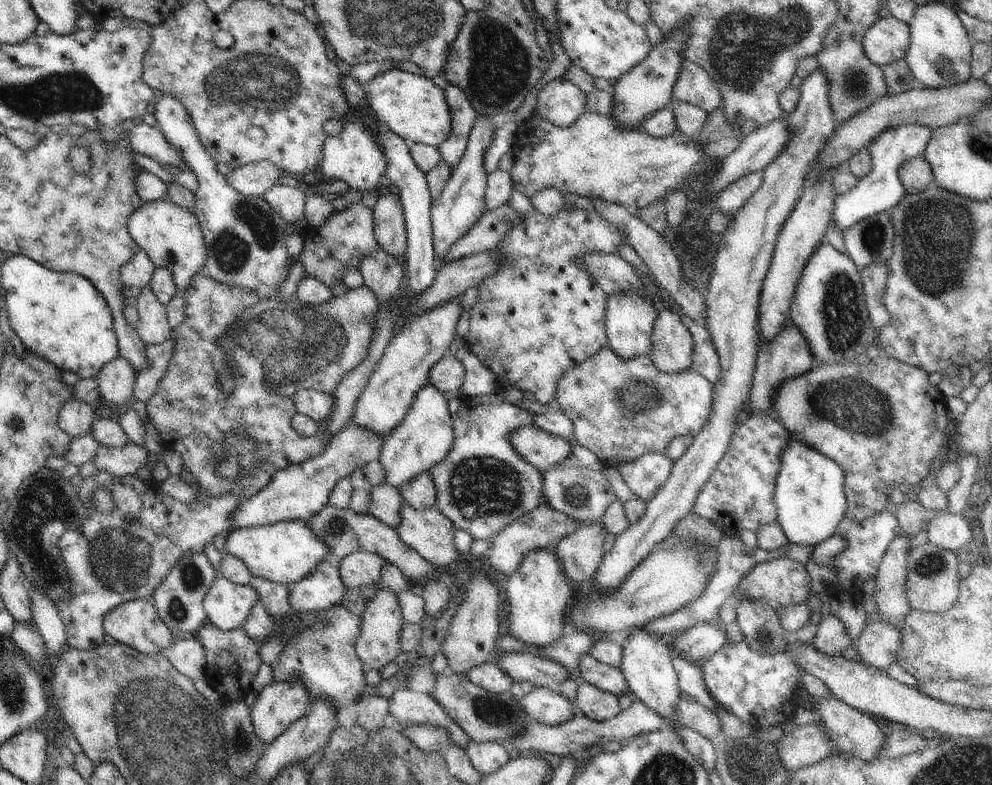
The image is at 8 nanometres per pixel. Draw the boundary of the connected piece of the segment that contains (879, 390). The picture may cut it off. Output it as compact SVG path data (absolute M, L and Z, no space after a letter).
M880 354L872 360L861 359L846 364L822 363L800 376L786 379L783 383L780 383L779 387L775 390L772 410L778 412L778 416L780 416L780 420L782 420L782 424L784 424L784 428L789 432L789 435L811 449L816 449L819 453L831 458L836 464L840 465L845 478L843 489L847 500L845 517L848 518L848 520L861 521L878 514L878 512L884 510L887 506L888 499L890 499L890 492L892 492L895 487L901 487L905 490L906 488L914 486L914 484L918 484L927 476L928 466L933 463L934 457L936 457L942 448L944 431L946 430L946 426L949 426L947 423L947 398L937 386L934 386L929 381L929 375L930 374L923 368Z

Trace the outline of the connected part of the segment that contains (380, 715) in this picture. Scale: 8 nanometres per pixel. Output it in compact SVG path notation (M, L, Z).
M365 695L359 698L355 704L358 713L355 724L367 731L377 731L384 727L389 716L389 701L390 698L386 696Z

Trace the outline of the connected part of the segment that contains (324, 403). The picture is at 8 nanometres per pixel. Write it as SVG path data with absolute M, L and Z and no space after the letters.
M300 389L294 393L293 401L298 413L311 418L318 424L325 424L331 417L335 406L335 398L330 393L314 389Z

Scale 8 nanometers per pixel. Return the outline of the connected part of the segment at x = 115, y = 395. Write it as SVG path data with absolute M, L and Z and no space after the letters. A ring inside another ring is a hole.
M119 354L95 376L101 394L101 403L124 404L132 400L136 371Z

